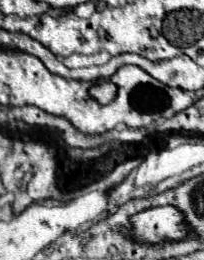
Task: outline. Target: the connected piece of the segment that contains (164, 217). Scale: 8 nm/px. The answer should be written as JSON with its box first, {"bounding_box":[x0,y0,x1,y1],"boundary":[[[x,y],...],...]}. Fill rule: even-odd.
{"bounding_box":[133,207,187,243],"boundary":[[[153,207],[137,213],[133,219],[133,237],[143,243],[159,243],[163,239],[183,239],[187,225],[175,207]]]}

